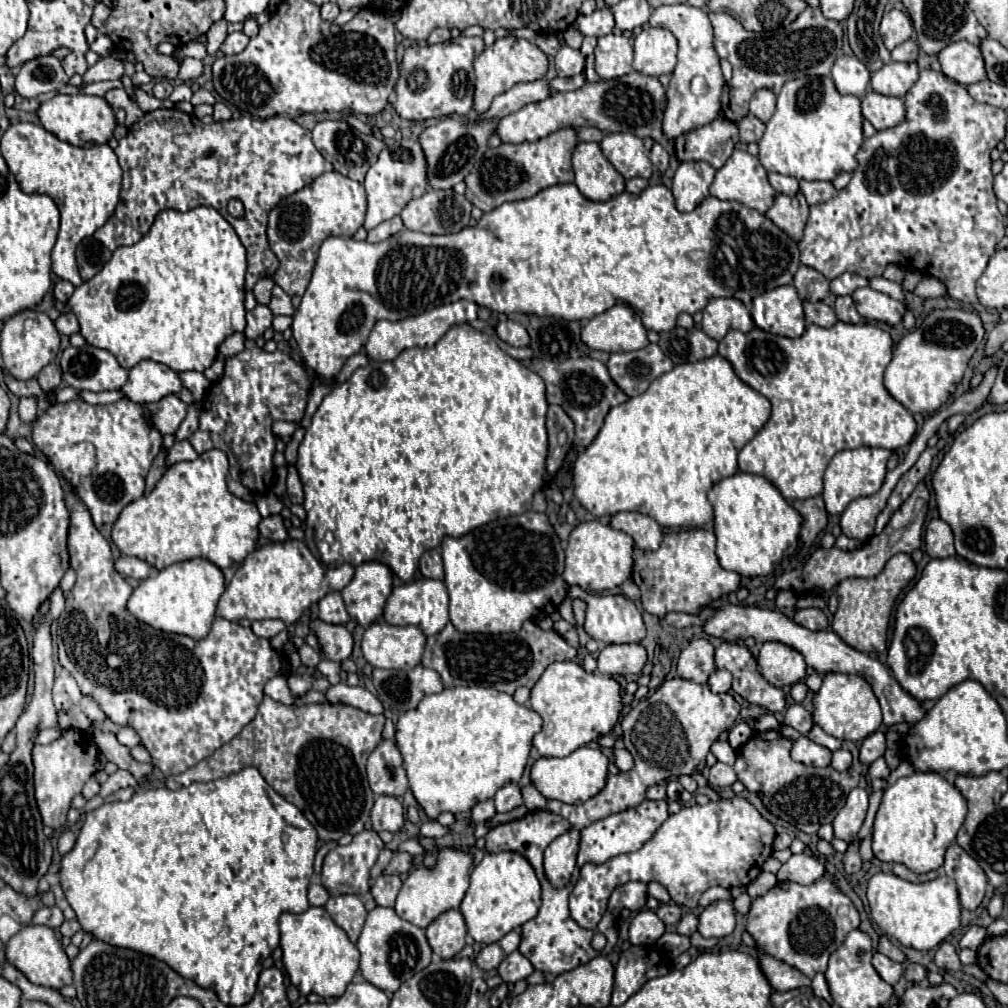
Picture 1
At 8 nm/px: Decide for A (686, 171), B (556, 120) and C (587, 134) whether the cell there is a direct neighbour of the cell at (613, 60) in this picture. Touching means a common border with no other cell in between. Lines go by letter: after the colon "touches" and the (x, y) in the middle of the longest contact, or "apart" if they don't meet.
A: apart
B: touches (617, 76)
C: apart

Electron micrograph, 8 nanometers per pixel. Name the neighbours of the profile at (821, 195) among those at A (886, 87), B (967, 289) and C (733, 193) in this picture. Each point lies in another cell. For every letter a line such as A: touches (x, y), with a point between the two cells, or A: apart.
A: apart
B: touches (825, 201)
C: apart

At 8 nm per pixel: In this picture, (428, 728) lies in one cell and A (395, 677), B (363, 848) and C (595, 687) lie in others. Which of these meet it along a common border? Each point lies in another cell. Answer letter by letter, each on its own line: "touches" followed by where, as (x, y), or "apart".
A: touches (420, 701)
B: apart
C: touches (541, 724)

